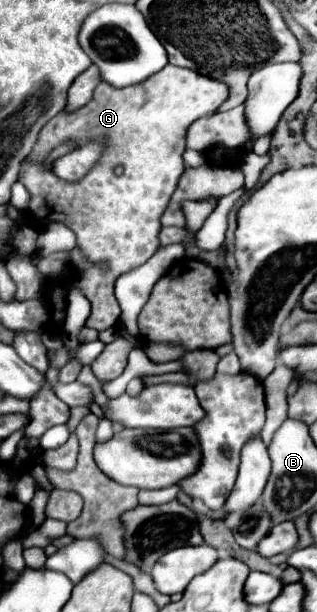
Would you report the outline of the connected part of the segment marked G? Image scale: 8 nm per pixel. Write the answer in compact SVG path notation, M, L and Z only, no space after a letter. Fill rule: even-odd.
M165 65L147 81L123 89L99 83L87 105L71 113L63 109L41 129L33 151L19 171L19 183L23 183L31 195L27 213L35 219L35 225L47 225L51 221L67 225L77 235L77 247L87 261L109 263L109 271L99 271L99 267L89 267L85 271L65 269L57 277L49 277L51 283L45 293L51 307L49 331L63 329L67 295L73 285L91 301L87 327L101 333L117 325L121 309L113 295L115 279L143 265L157 249L159 219L185 169L181 157L185 151L185 131L195 119L215 113L225 99L227 85L211 81L191 69ZM67 139L73 139L77 147L91 141L103 141L101 159L79 181L63 181L43 163L49 159L51 151ZM119 163L125 167L121 177L113 173L113 167Z

